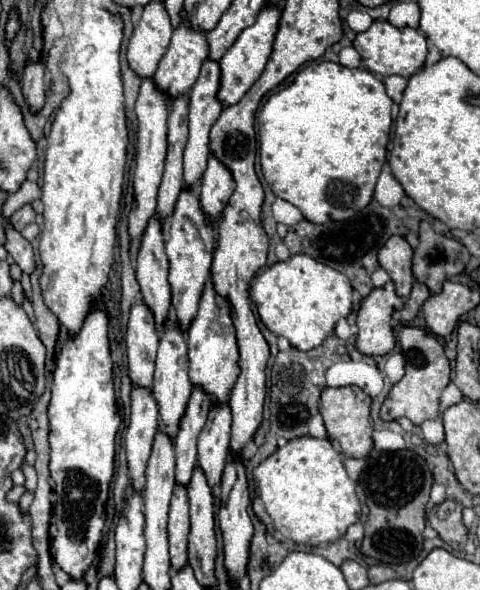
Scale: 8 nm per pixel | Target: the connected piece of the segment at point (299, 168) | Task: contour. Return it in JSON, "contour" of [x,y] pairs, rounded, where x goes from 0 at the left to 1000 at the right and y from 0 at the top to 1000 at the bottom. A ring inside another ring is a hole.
{"contour":[[[660,105],[631,115],[606,146],[560,163],[535,197],[544,288],[573,332],[619,349],[652,380],[727,373],[756,356],[777,336],[781,308],[802,278],[815,180],[819,169],[802,159],[798,139],[760,115],[731,119],[698,105]]]}

